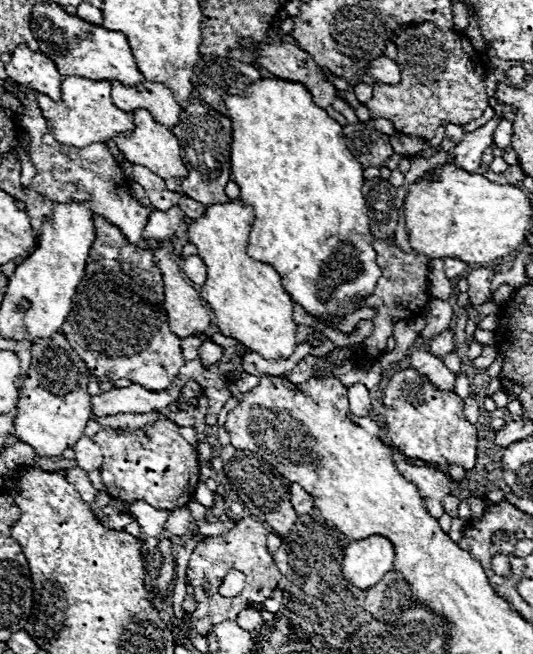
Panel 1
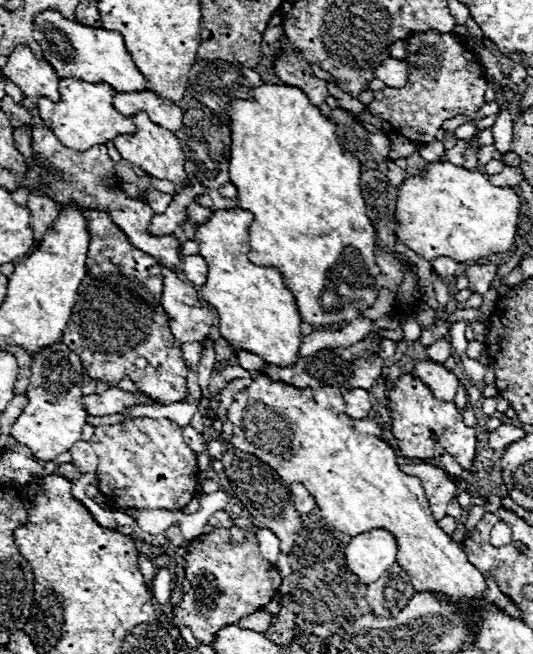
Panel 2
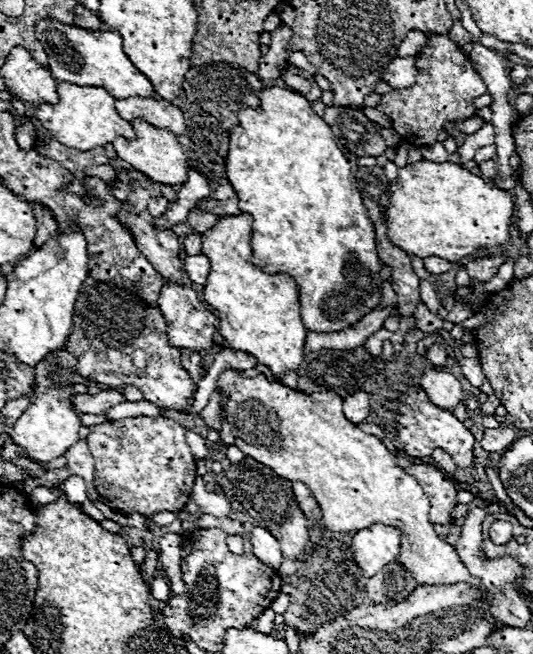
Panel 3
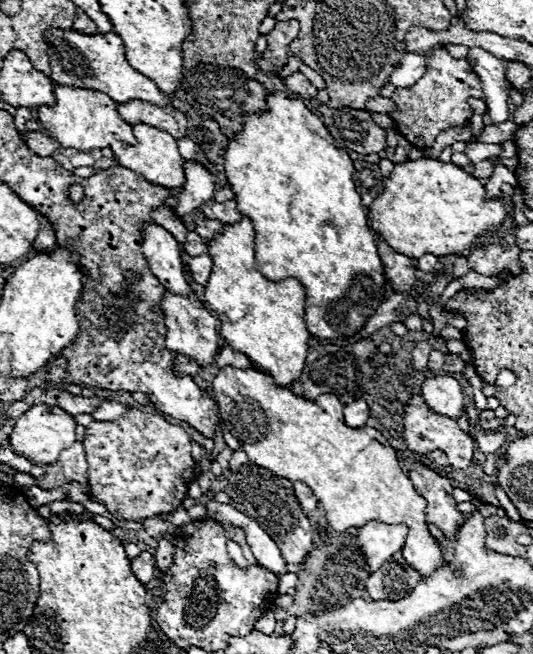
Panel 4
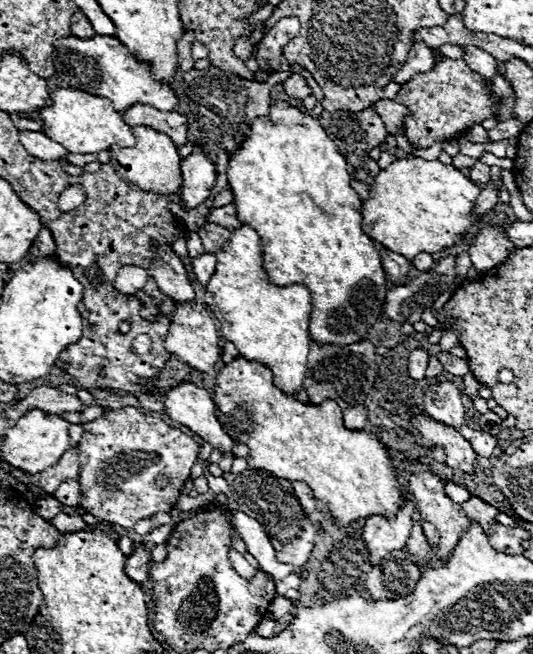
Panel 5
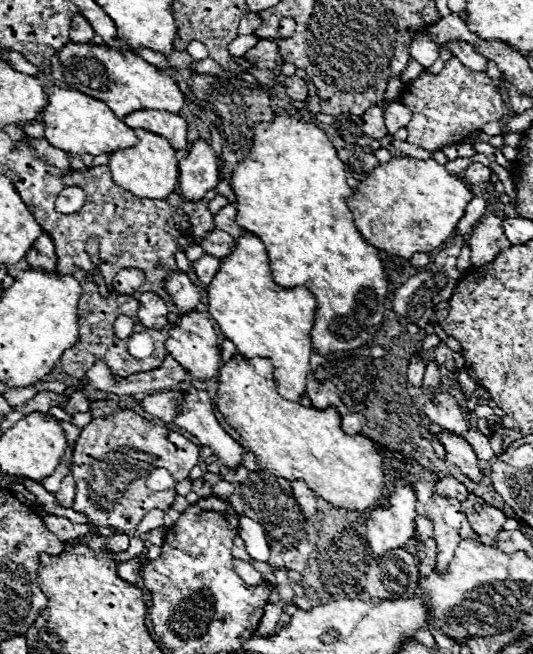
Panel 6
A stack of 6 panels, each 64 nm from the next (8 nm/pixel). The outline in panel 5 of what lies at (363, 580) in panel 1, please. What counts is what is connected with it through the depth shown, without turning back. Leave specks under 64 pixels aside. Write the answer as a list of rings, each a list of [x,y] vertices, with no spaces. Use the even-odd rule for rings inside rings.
[[[406,502],[394,520],[372,516],[362,528],[362,540],[370,552],[370,562],[378,566],[390,552],[402,550],[412,532],[414,504]]]

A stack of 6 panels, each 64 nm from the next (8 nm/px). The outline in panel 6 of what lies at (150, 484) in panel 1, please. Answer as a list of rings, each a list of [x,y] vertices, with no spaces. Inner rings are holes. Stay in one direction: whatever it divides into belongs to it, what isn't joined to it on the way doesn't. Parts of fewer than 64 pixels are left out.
[[[130,408],[118,410],[110,418],[94,418],[82,428],[74,446],[76,498],[72,508],[86,514],[96,526],[112,526],[122,532],[136,530],[150,510],[158,508],[166,512],[176,498],[176,488],[162,492],[148,490],[148,476],[156,468],[166,468],[174,482],[186,480],[190,470],[200,462],[198,454],[200,448],[180,432],[146,420]]]

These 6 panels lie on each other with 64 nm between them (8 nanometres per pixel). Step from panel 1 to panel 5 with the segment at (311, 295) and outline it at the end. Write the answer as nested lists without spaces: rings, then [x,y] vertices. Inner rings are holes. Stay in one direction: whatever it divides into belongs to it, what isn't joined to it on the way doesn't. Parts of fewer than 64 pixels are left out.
[[[276,100],[270,106],[270,114],[268,116],[258,116],[258,118],[254,118],[250,122],[250,134],[238,146],[238,152],[234,152],[234,156],[230,156],[226,174],[228,174],[230,190],[234,194],[234,204],[238,208],[238,220],[242,220],[244,224],[252,226],[258,232],[258,236],[260,236],[262,254],[264,254],[262,264],[264,264],[264,270],[266,270],[266,276],[270,278],[270,282],[272,284],[280,284],[280,286],[296,282],[296,284],[304,284],[310,290],[310,294],[312,294],[312,314],[310,314],[308,330],[310,330],[312,340],[316,340],[318,344],[338,344],[338,346],[356,344],[356,342],[364,340],[368,336],[368,330],[372,328],[372,324],[378,320],[380,310],[382,310],[382,302],[386,300],[386,292],[388,292],[386,274],[384,274],[384,268],[382,268],[382,262],[380,262],[380,254],[378,254],[372,238],[362,230],[362,214],[360,214],[362,202],[360,202],[358,194],[354,192],[354,188],[350,186],[350,172],[348,172],[346,156],[330,140],[330,136],[326,134],[326,130],[318,122],[318,118],[312,118],[302,108],[290,106],[284,100]]]

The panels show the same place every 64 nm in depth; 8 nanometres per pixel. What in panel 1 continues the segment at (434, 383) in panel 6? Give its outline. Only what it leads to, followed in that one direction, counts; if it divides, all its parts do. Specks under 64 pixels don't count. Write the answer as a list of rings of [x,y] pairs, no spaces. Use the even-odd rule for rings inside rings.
[[[446,328],[444,332],[440,332],[434,340],[430,340],[430,348],[434,350],[436,356],[444,358],[448,352],[452,352],[456,346],[456,340],[454,340],[454,334],[452,334],[452,328]]]

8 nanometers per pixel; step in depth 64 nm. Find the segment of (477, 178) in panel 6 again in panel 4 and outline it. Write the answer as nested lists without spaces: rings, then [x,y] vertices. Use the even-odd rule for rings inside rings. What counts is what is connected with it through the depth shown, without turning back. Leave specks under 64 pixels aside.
[[[482,160],[482,162],[474,164],[472,176],[476,176],[476,178],[490,178],[492,176],[492,170],[494,170],[494,164],[490,160]]]

